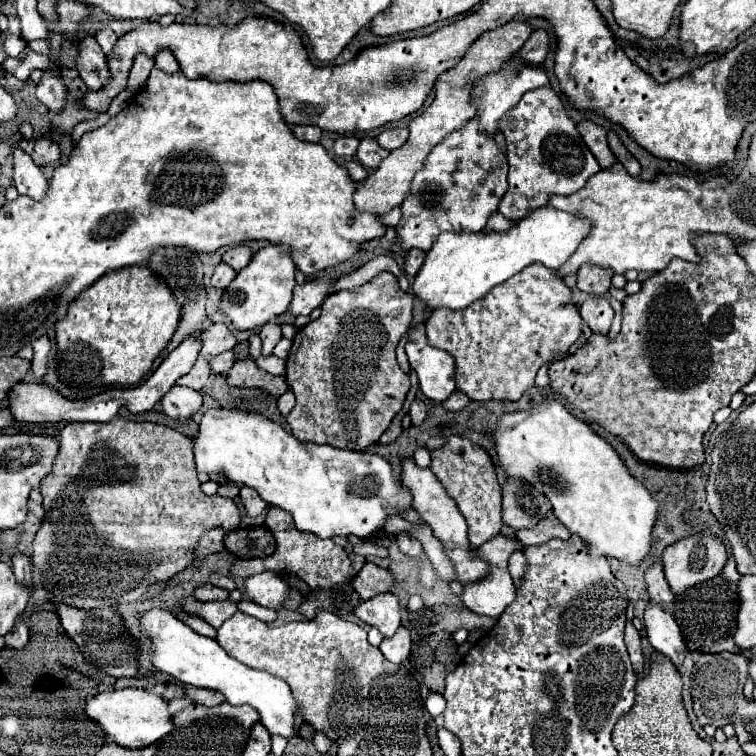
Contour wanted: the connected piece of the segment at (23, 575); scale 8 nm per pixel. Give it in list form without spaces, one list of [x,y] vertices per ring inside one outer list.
[[[15,554],[13,556],[13,572],[15,578],[27,586],[31,586],[31,562],[27,554]]]

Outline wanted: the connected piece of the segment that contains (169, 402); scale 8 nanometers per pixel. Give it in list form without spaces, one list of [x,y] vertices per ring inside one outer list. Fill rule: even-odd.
[[[173,386],[163,398],[161,398],[161,410],[171,418],[191,418],[195,410],[199,410],[203,402],[201,392],[191,390],[187,386]]]

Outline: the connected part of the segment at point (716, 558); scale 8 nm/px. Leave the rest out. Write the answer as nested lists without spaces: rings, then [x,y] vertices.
[[[697,532],[687,538],[681,538],[679,542],[665,548],[665,552],[663,552],[665,578],[667,578],[673,594],[679,594],[685,588],[695,586],[697,582],[715,578],[721,572],[725,558],[727,558],[727,550],[725,550],[723,540],[719,540],[719,536],[707,536],[707,532]]]

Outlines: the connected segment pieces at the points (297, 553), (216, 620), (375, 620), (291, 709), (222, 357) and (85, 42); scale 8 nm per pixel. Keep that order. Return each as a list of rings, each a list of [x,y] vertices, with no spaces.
[[[275,506],[267,508],[267,518],[265,526],[271,530],[275,536],[275,552],[265,558],[252,558],[242,560],[235,558],[230,565],[230,571],[238,576],[251,576],[263,570],[273,570],[279,574],[295,574],[301,580],[305,580],[309,586],[329,586],[329,584],[351,584],[355,574],[353,574],[353,564],[347,556],[347,552],[333,544],[331,540],[321,540],[319,536],[311,536],[311,532],[301,532],[295,528],[291,516]]]
[[[189,597],[185,604],[187,612],[201,616],[203,620],[213,626],[219,628],[229,616],[233,616],[237,612],[237,604],[231,600],[223,600],[223,602],[193,602],[193,598]]]
[[[391,592],[379,594],[371,600],[361,602],[353,614],[369,624],[369,626],[377,626],[381,630],[383,636],[393,636],[397,632],[397,628],[401,626],[401,614],[399,614],[399,598]]]
[[[153,608],[139,616],[139,630],[151,640],[151,664],[173,676],[179,684],[191,684],[199,688],[211,688],[225,694],[227,702],[241,706],[247,704],[259,712],[259,722],[271,732],[281,734],[285,738],[295,736],[293,720],[295,720],[295,700],[289,692],[289,686],[267,672],[259,672],[243,666],[241,662],[227,656],[227,652],[207,636],[193,632],[181,620],[177,620],[171,612]]]
[[[227,350],[227,352],[223,352],[211,360],[211,370],[213,372],[229,372],[235,362],[237,362],[237,358],[235,358],[233,350]]]
[[[85,36],[77,44],[77,70],[87,88],[99,90],[109,80],[105,54],[93,36]]]

